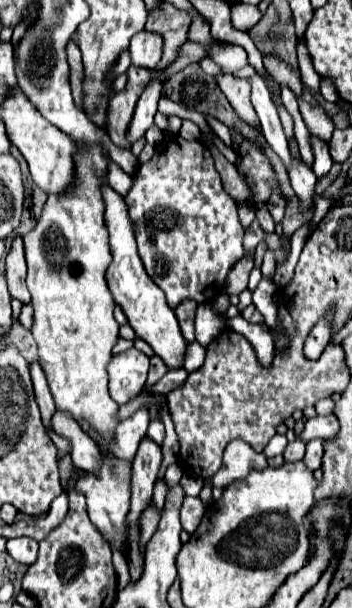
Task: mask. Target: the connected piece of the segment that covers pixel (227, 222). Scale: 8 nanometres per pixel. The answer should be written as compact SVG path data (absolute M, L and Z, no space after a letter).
M181 135L163 139L155 147L155 155L141 163L133 175L133 185L125 195L125 203L135 225L139 257L149 277L165 291L169 307L177 307L183 299L209 303L223 291L227 273L245 257L243 227L237 219L237 201L223 189L213 157L203 141L187 141Z

